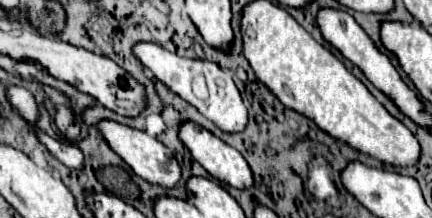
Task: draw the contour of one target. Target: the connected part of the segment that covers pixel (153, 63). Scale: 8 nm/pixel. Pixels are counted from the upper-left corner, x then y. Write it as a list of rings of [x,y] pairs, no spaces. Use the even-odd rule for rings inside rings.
[[[140,42],[134,46],[136,58],[154,72],[154,78],[164,82],[172,92],[176,92],[180,98],[184,98],[188,104],[192,104],[200,114],[204,114],[208,120],[212,120],[220,130],[224,132],[242,132],[248,124],[248,108],[242,102],[240,90],[232,82],[232,76],[228,72],[222,72],[216,62],[198,60],[198,58],[182,58],[176,56],[162,46]]]

